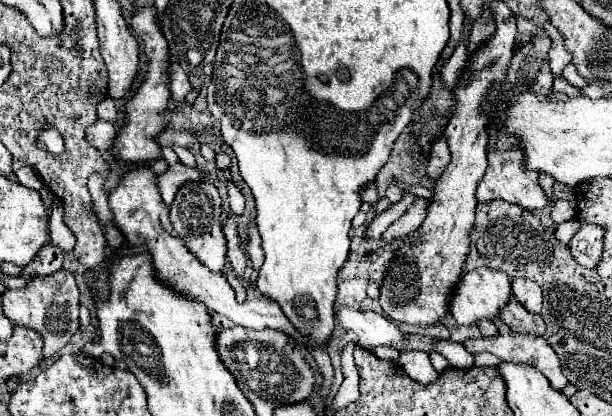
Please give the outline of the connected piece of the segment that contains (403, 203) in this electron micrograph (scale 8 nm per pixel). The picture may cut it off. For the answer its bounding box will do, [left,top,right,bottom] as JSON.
[366,191,416,239]

